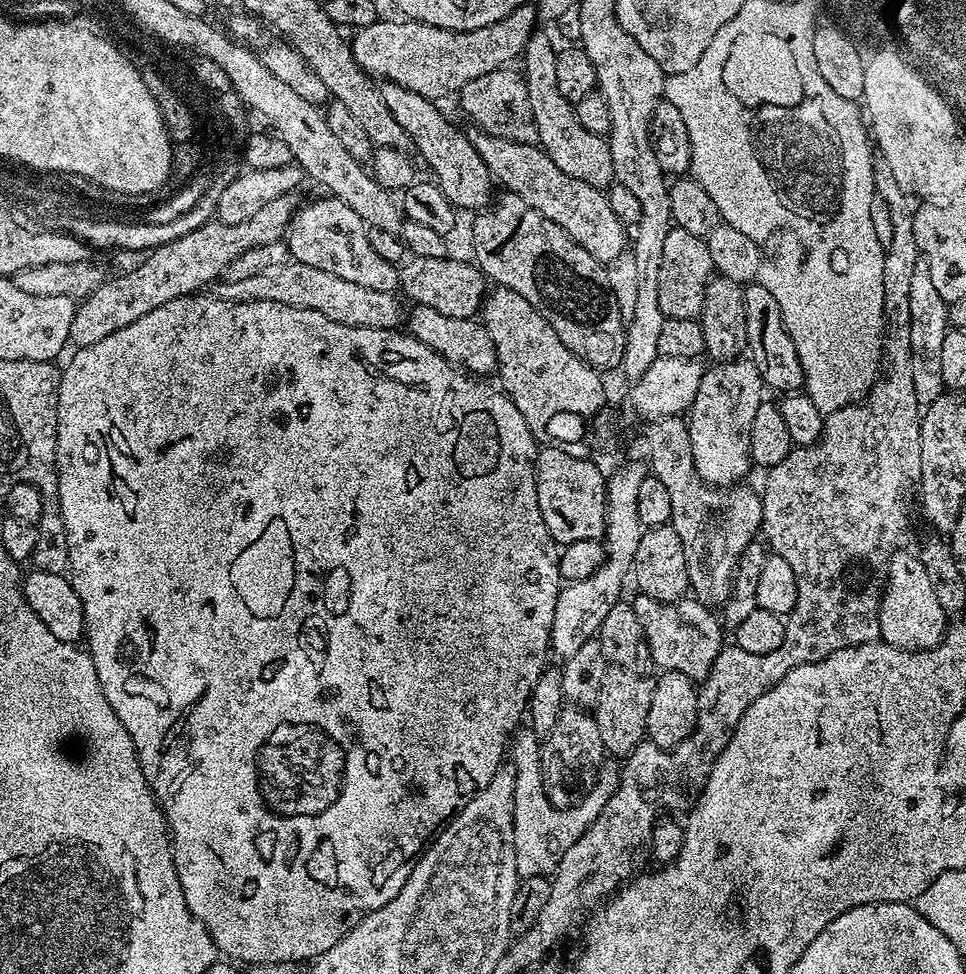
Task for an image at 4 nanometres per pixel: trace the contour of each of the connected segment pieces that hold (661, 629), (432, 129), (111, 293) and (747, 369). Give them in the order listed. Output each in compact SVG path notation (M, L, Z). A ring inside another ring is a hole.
M645 594L631 601L638 622L642 622L644 640L652 655L652 664L666 672L686 674L694 682L702 682L710 674L718 654L726 647L721 621L711 616L709 609L695 598L665 602Z
M385 83L383 87L379 89L381 99L389 108L390 114L394 116L394 121L401 126L404 136L408 140L412 139L413 146L420 151L421 158L428 163L429 170L436 175L433 176L435 183L440 185L448 201L460 210L483 209L489 203L488 194L492 180L488 175L488 167L482 162L472 143L468 141L467 135L463 131L460 133L432 105L435 103L429 97L414 94L414 90L406 90L397 84Z
M205 224L172 243L156 248L154 255L156 257L141 268L132 268L113 280L112 277L105 279L89 296L79 301L68 335L73 345L93 344L110 334L113 325L108 324L108 320L115 316L120 316L120 324L129 324L175 296L195 293L199 284L212 279L215 281L220 267L223 264L231 265L234 260L232 248L228 248L228 240L224 240L224 228L208 228Z
M737 358L724 363L713 363L711 367L705 371L702 382L698 382L698 394L694 394L694 402L686 416L688 433L690 434L690 442L692 443L692 457L694 458L694 466L698 470L698 474L706 483L713 486L736 486L743 481L740 479L747 474L748 467L753 467L754 464L752 458L752 427L754 426L756 415L758 414L758 406L765 403L766 396L764 396L764 392L766 393L766 385L764 383L764 377L760 374L760 365L755 359L744 360L744 358Z

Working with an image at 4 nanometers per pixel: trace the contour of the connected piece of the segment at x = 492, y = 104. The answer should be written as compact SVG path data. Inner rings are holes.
M497 70L463 84L458 93L460 104L472 115L472 120L476 123L473 125L479 131L514 142L536 144L534 110L530 110L530 98L523 75L507 76L506 73L507 71Z

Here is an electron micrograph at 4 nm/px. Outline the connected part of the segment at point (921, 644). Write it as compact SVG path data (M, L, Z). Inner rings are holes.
M915 551L894 553L888 564L888 593L880 596L880 636L901 648L923 650L935 648L945 631L946 613L919 555Z

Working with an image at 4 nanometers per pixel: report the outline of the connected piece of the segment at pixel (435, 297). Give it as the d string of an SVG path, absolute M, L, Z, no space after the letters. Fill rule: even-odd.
M412 256L399 265L401 293L409 296L412 304L430 306L438 314L450 318L473 319L481 311L486 295L486 277L475 263L453 258L422 258Z

